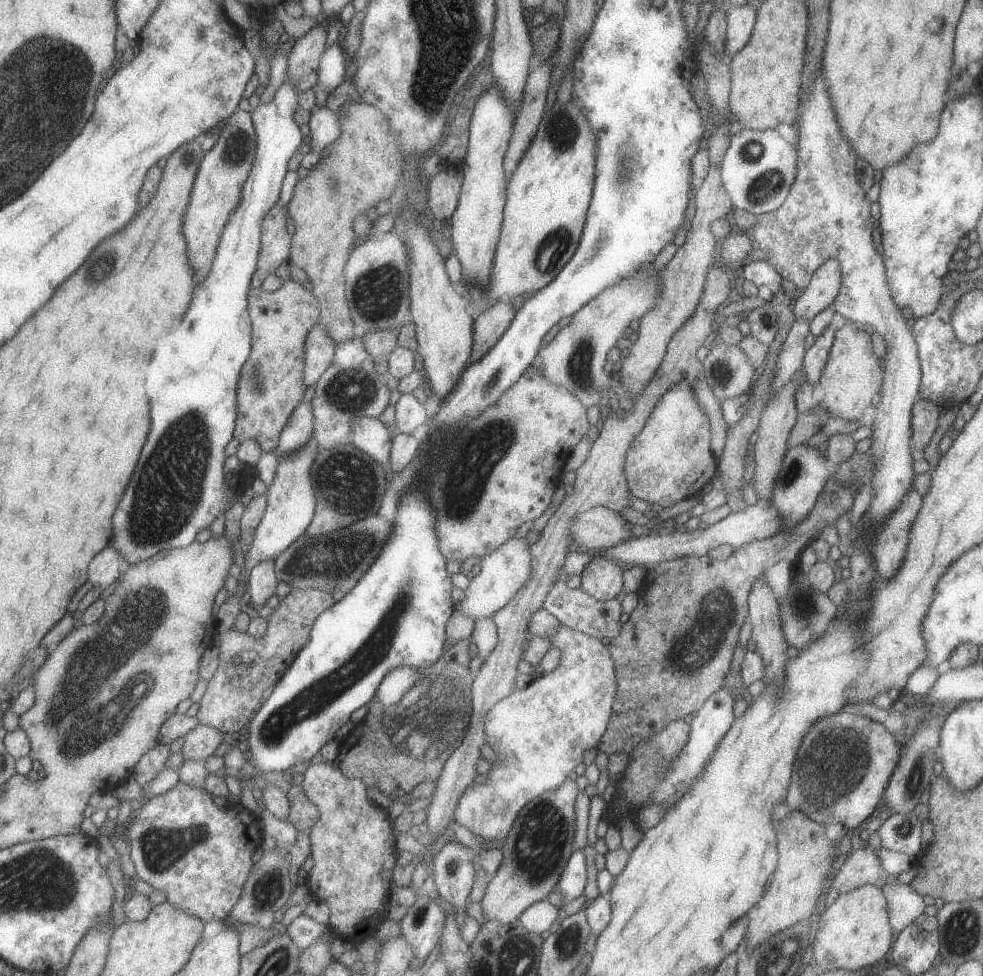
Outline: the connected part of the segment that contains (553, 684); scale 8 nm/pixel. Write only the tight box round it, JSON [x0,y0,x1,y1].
[458,625,617,840]

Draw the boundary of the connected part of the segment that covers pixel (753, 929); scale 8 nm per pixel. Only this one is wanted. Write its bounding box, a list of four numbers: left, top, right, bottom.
[745,802,838,953]

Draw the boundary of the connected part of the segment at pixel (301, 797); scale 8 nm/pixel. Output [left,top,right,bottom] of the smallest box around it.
[287,785,322,831]

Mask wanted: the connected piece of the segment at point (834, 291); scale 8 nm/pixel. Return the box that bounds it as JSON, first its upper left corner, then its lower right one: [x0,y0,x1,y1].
[793,258,842,322]

